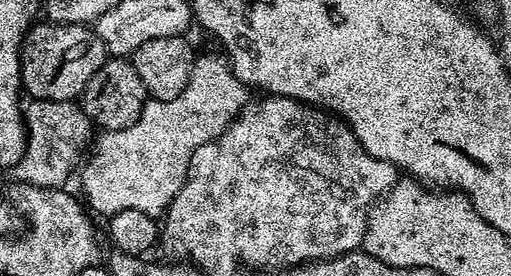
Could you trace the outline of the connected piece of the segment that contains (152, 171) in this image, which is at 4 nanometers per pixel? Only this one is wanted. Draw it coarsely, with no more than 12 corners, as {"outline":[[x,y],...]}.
{"outline":[[198,54],[175,101],[101,131],[79,171],[88,210],[164,216],[195,149],[250,99]]}

